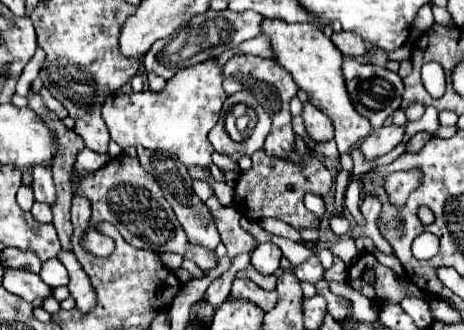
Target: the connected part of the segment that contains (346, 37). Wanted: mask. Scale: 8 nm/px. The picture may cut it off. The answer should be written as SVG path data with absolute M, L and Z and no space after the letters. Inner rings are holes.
M334 33L332 35L332 43L340 49L340 53L344 57L360 57L366 53L364 41L360 37L356 37L356 33Z

